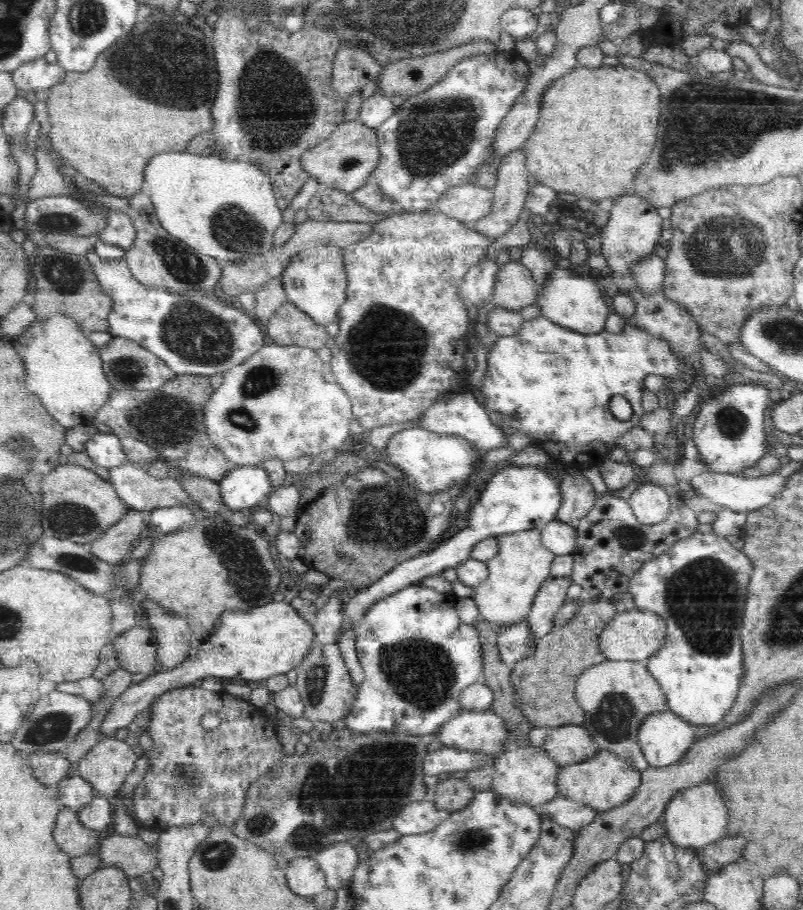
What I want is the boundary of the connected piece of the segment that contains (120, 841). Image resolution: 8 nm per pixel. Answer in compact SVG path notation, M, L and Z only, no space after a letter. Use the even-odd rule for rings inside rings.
M113 833L98 842L101 867L121 868L127 878L142 876L157 867L157 848L148 846L139 836L120 836Z

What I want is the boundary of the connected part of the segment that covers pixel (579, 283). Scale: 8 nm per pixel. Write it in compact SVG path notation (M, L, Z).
M554 269L548 282L543 284L541 292L536 298L535 306L542 317L548 318L561 327L593 335L605 330L605 324L610 316L608 302L603 298L597 281L586 276L576 276L566 269Z

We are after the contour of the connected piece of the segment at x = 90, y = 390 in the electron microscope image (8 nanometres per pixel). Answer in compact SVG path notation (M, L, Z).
M58 314L42 321L36 319L13 341L24 361L28 391L36 394L44 408L66 428L94 422L113 391L104 374L99 349L79 328L72 317Z

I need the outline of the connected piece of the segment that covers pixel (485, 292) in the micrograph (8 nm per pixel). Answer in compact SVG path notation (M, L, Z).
M483 259L465 275L459 288L460 301L481 309L491 301L494 283L500 264L496 260Z

